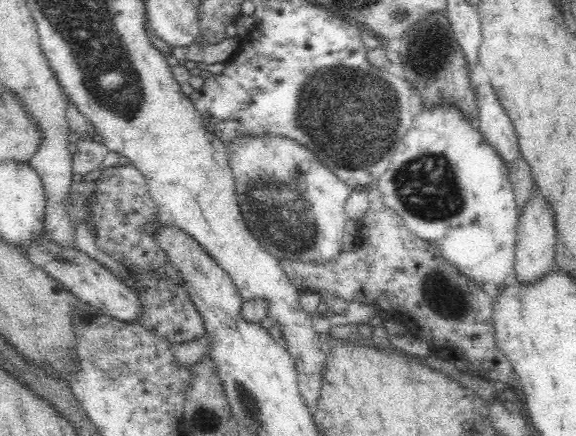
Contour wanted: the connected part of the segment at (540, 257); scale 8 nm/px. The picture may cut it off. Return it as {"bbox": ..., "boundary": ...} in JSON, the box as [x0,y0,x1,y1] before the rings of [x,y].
{"bbox":[514,188,556,283],"boundary":[[[533,188],[531,197],[517,216],[514,272],[520,283],[533,283],[555,268],[556,223],[548,199]]]}

